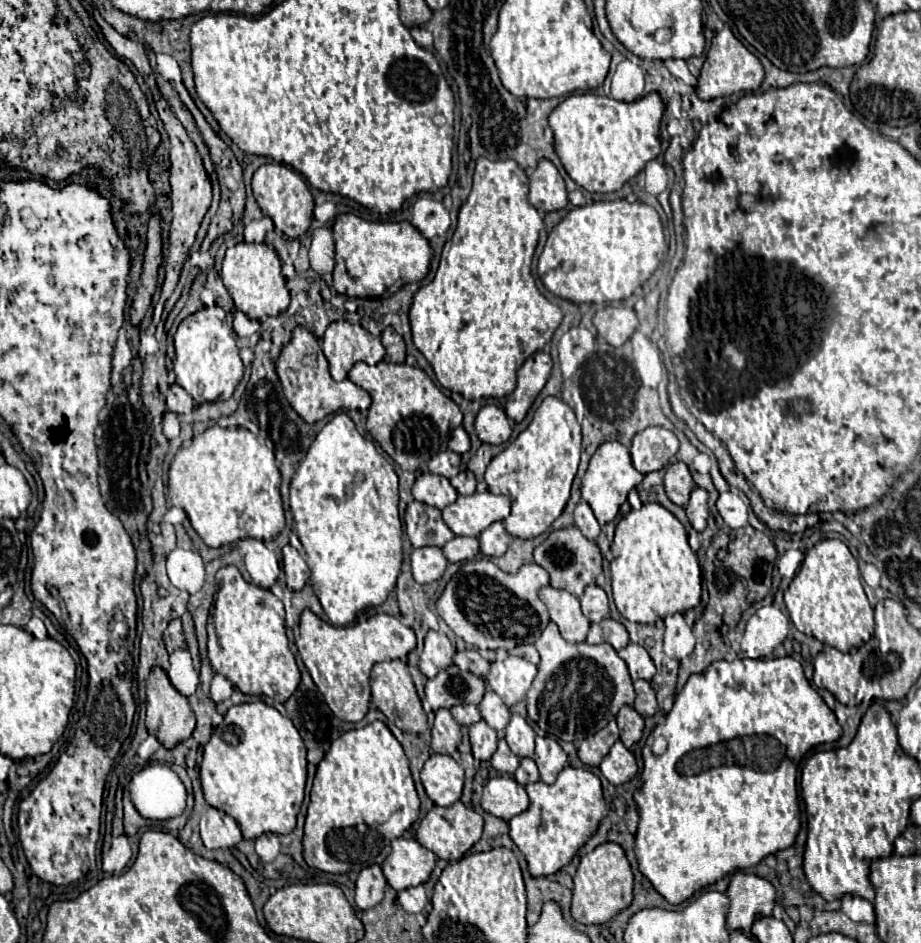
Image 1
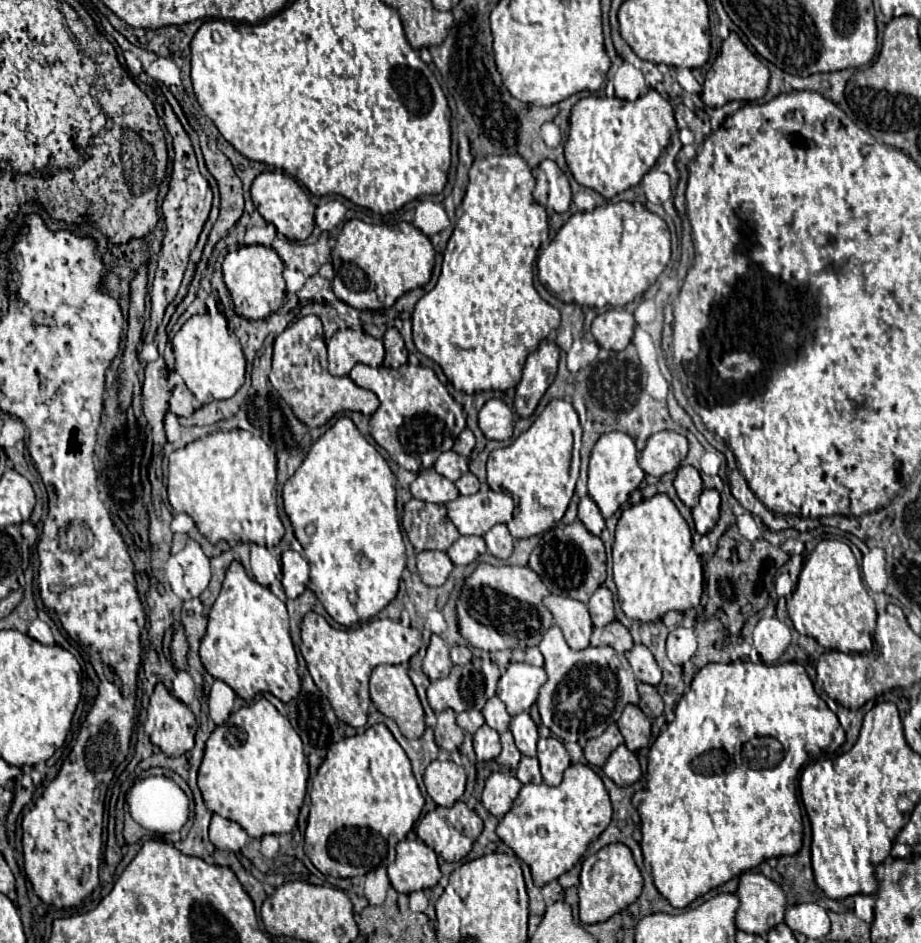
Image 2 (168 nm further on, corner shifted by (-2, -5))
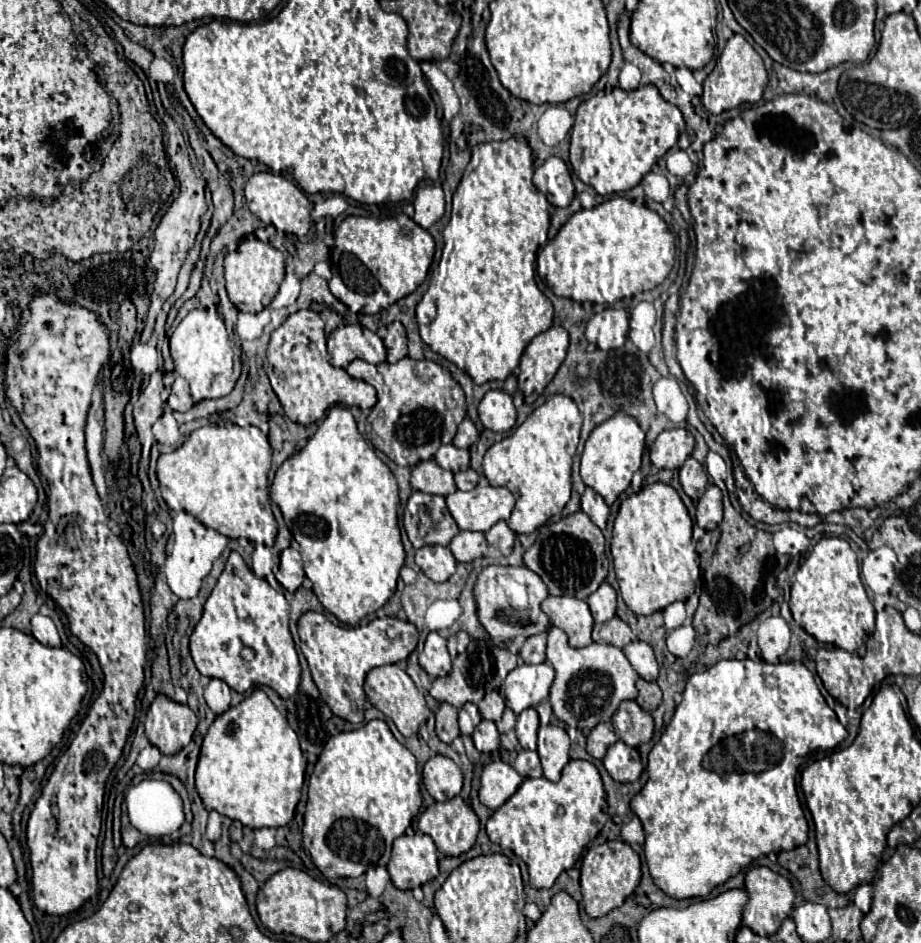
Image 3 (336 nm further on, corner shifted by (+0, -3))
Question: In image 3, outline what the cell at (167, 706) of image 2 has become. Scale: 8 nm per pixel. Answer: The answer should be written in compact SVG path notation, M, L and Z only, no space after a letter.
M158 695L146 713L146 735L164 755L174 755L186 747L196 731L196 715L188 705Z

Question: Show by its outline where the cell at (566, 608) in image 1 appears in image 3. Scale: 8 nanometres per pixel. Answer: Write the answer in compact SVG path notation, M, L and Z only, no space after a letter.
M546 597L542 611L550 617L554 627L560 627L568 637L572 647L586 647L592 643L594 619L586 601L576 597Z

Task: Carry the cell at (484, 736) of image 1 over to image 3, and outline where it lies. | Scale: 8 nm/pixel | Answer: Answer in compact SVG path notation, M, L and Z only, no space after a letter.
M482 721L476 731L472 733L472 739L474 739L474 745L478 751L482 753L492 753L496 749L500 749L500 733L496 729L496 725L492 721Z

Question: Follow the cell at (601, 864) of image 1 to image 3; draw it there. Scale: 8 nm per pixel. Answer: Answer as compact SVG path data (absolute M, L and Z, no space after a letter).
M606 841L598 847L590 847L580 867L580 887L586 913L590 917L604 917L612 909L620 907L626 897L634 893L640 883L640 857L624 841Z

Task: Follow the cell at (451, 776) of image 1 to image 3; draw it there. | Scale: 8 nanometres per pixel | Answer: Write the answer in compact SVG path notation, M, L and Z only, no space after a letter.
M434 755L422 769L422 781L426 791L436 801L448 801L462 789L462 769L444 755Z

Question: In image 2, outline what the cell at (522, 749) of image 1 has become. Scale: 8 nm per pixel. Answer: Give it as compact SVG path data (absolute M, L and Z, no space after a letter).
M518 713L516 717L512 717L512 725L510 731L514 735L516 747L522 755L526 757L536 757L536 743L538 743L538 731L534 721L530 719L528 713Z

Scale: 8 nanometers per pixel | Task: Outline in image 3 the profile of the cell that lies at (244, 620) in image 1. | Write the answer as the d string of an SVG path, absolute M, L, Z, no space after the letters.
M232 551L204 605L202 619L190 635L190 655L196 669L206 677L226 681L238 693L266 685L282 699L292 697L300 683L300 663L288 629L288 609L286 597L256 577L240 553Z

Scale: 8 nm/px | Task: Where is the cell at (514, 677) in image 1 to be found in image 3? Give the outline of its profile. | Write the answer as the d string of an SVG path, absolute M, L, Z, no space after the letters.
M548 663L518 665L504 681L506 705L518 715L524 709L546 701L554 681L554 669Z

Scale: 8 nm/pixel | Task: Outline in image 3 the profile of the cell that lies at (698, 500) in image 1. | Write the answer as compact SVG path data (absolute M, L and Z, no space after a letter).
M708 485L708 489L704 491L696 505L696 523L702 529L712 531L718 527L720 521L722 521L722 491L716 485Z

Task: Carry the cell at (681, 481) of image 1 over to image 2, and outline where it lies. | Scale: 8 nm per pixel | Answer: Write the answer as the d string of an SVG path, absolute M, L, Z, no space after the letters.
M684 465L676 471L676 479L674 479L674 489L680 497L680 501L686 505L686 507L694 507L698 503L698 497L702 493L702 479L700 479L700 473L690 467L690 465Z

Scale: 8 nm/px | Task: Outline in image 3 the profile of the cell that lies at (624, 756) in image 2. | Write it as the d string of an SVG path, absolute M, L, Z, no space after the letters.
M618 741L608 749L604 757L604 767L608 769L610 777L618 783L636 781L644 769L638 751L634 747L628 747L624 741Z

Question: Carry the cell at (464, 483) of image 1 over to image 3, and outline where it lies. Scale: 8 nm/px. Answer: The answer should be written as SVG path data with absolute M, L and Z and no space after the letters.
M468 469L468 471L456 473L454 479L456 479L456 485L458 485L460 491L470 491L470 489L474 489L476 483L478 483L478 473L476 473L474 469Z

